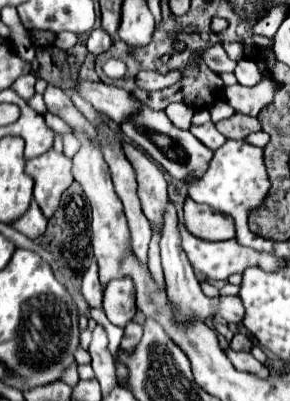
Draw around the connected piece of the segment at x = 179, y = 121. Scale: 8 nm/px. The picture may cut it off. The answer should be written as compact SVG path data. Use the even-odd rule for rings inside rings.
M171 103L166 107L165 113L168 115L168 119L179 129L190 129L192 115L194 115L194 109L192 107L188 107L184 103Z

